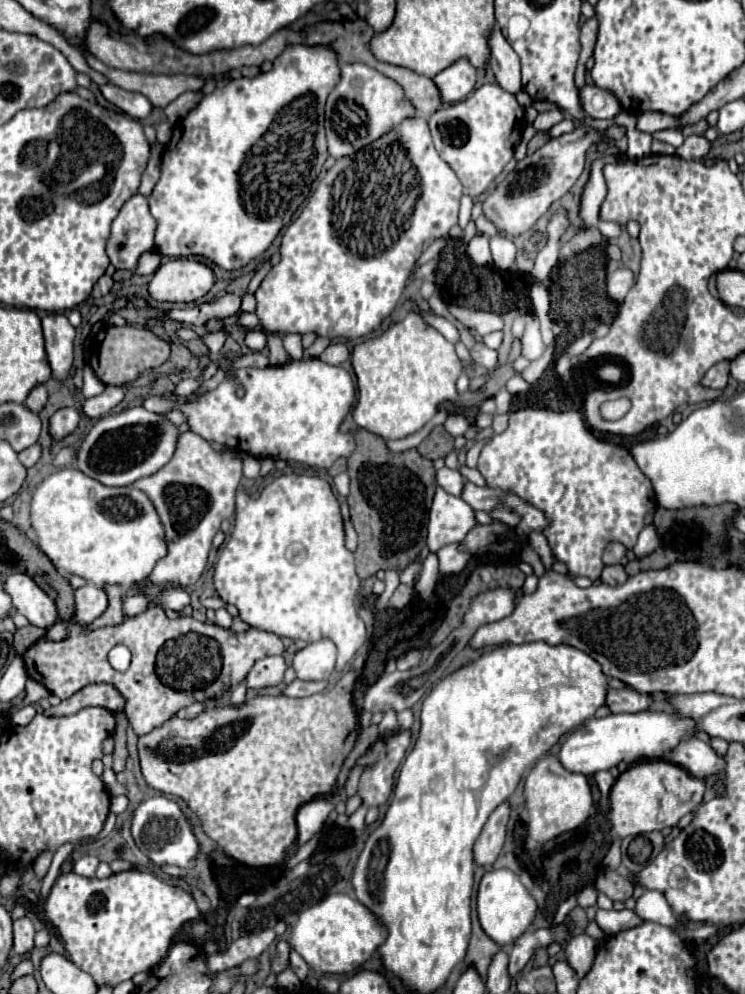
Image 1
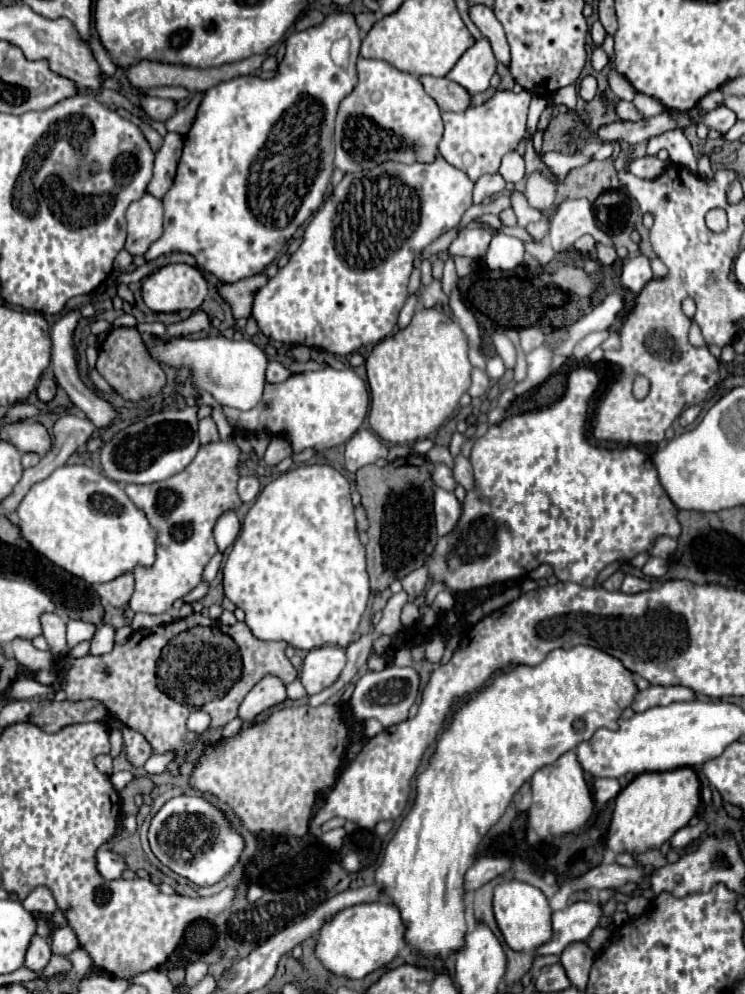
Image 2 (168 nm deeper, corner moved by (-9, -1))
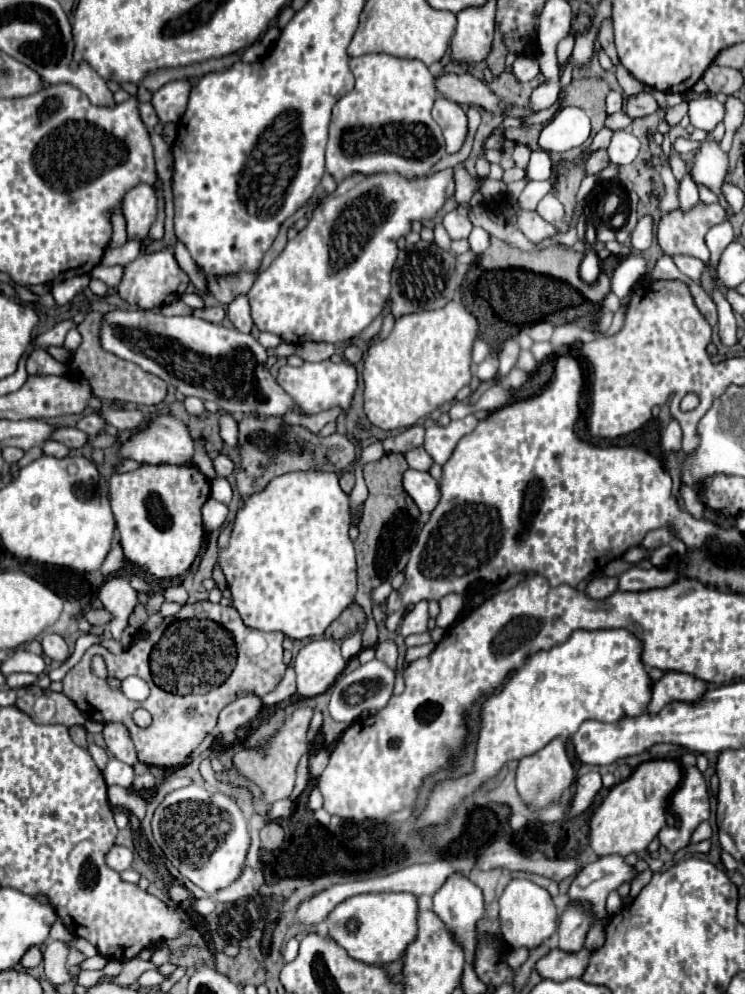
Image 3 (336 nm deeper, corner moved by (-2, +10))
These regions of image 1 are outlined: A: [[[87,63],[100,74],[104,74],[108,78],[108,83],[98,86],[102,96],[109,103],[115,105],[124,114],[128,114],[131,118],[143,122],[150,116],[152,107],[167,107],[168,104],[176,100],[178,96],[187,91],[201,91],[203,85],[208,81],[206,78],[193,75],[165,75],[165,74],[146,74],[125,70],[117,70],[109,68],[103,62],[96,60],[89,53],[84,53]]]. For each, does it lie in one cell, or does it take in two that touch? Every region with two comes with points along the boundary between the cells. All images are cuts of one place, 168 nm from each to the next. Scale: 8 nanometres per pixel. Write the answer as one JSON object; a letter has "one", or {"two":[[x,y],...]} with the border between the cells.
{"A":{"two":[[109,82],[125,89],[142,93],[152,106]]}}

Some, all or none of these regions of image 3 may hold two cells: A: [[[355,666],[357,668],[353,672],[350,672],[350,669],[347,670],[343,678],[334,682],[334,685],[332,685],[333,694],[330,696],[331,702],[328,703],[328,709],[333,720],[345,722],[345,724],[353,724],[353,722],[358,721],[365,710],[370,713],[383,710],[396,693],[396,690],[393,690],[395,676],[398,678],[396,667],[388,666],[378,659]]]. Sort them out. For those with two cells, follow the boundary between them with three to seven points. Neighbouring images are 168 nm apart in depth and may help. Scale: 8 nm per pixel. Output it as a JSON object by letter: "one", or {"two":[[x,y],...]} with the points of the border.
{"A":"one"}

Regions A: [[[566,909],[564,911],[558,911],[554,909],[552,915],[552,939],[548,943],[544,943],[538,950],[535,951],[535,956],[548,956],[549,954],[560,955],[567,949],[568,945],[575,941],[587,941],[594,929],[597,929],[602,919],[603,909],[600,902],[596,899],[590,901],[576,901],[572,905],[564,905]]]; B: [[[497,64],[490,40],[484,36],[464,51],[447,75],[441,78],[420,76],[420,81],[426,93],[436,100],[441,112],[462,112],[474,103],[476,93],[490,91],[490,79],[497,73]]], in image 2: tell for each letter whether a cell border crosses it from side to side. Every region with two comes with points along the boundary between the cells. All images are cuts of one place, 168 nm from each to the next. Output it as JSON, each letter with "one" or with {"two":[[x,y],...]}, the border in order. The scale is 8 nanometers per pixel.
{"A":"one","B":{"two":[[444,76],[463,86],[475,97]]}}

